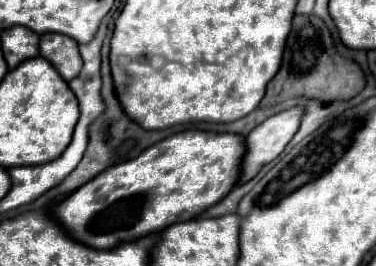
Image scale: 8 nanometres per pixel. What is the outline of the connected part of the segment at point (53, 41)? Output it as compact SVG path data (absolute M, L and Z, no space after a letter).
M45 33L41 35L39 43L41 57L45 57L65 81L71 81L79 75L79 69L83 67L77 41L73 41L67 35L61 33Z

